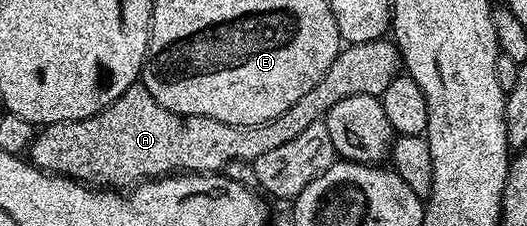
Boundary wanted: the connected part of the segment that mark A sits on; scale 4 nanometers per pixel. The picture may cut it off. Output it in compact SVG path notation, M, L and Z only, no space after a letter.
M381 39L357 45L345 44L334 59L334 63L330 63L330 71L326 71L326 75L322 75L322 79L314 83L314 88L306 91L306 95L302 95L302 99L298 99L298 103L294 103L290 111L278 115L278 119L270 119L266 123L257 125L231 125L209 117L187 117L175 113L162 107L162 103L158 103L158 99L154 99L154 95L146 91L143 83L137 83L126 87L126 91L122 91L122 95L118 95L118 99L114 99L114 103L110 103L101 113L81 121L63 121L43 126L33 136L30 160L32 164L45 169L47 173L73 177L86 185L107 187L112 191L128 191L145 181L178 173L219 173L232 161L254 162L258 159L258 155L266 155L266 151L274 151L274 147L280 147L282 143L296 139L298 135L302 135L302 131L306 131L306 127L310 127L310 123L323 121L328 109L342 99L354 95L370 95L379 99L401 69L400 51L391 40Z

